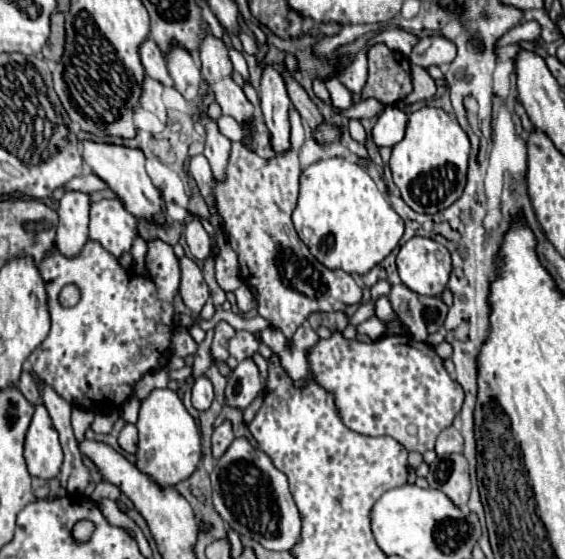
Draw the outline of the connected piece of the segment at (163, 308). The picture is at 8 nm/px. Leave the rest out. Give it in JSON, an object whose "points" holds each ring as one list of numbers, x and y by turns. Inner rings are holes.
{"points":[[88,240,74,260,54,250,52,256,40,262,52,328,28,360,36,376,54,388,68,404,88,410,120,408,146,372,166,366,174,328,172,300,178,292,180,268,172,246,160,240,148,242,146,266,146,278,130,274,94,240],[70,282,80,288,80,302,72,308,64,308,58,302,58,294]]}

